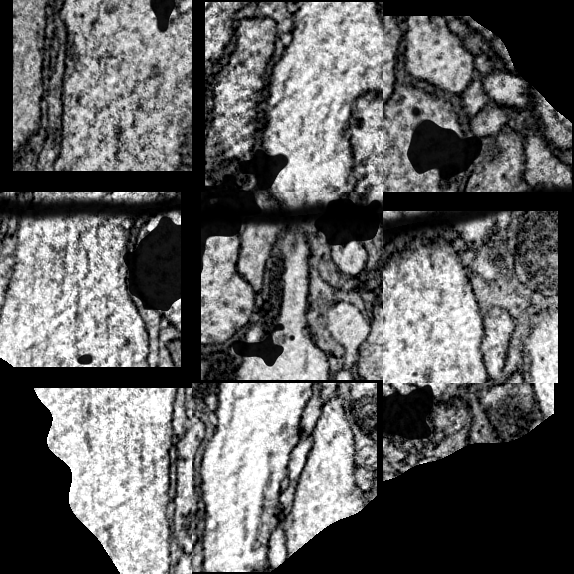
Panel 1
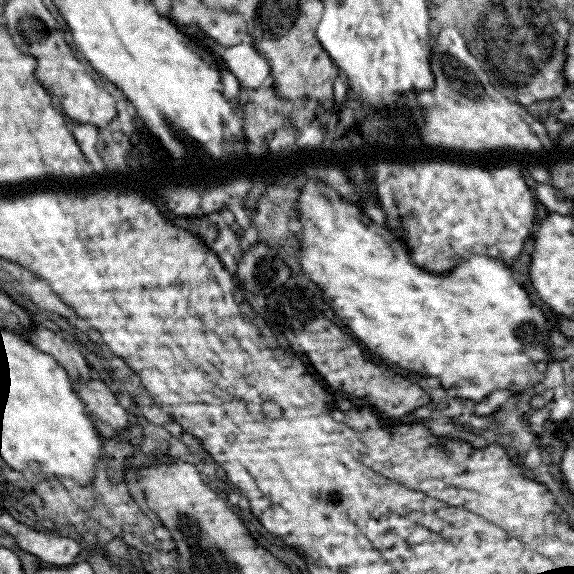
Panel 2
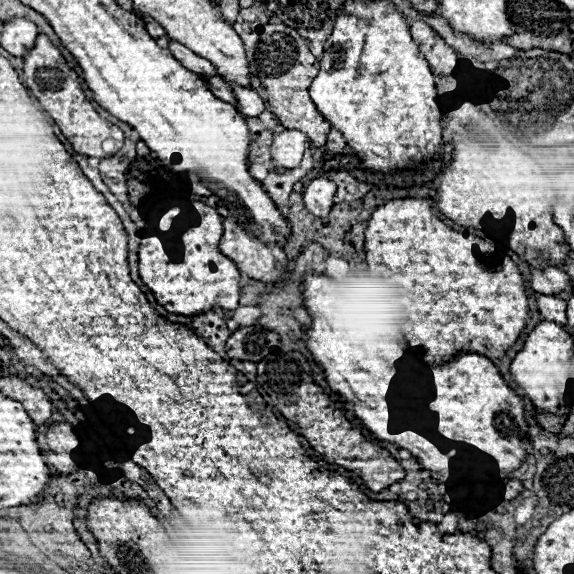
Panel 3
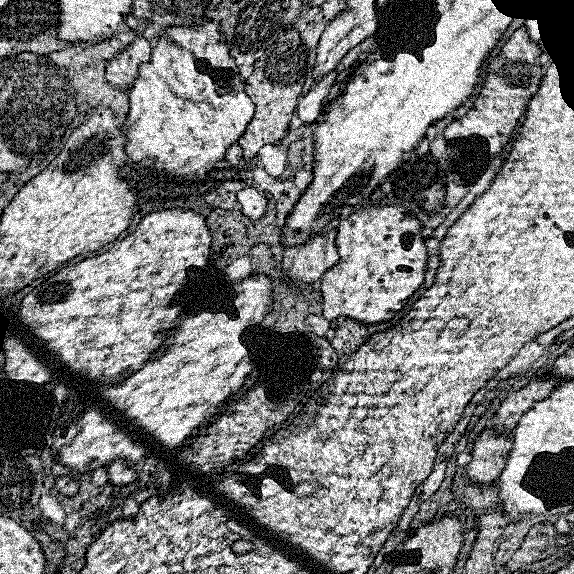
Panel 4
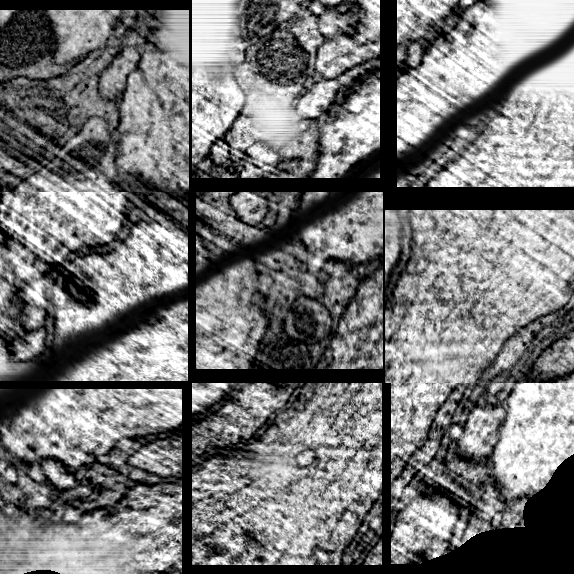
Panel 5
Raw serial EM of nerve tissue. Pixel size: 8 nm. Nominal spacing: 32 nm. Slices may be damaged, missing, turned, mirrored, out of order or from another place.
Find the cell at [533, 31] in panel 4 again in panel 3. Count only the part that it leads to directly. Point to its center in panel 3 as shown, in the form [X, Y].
[19, 33]

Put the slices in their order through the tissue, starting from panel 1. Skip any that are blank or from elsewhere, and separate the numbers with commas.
1, 3, 4, 5, 2

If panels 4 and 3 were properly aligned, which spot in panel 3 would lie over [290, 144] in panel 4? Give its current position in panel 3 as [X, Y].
[270, 134]

